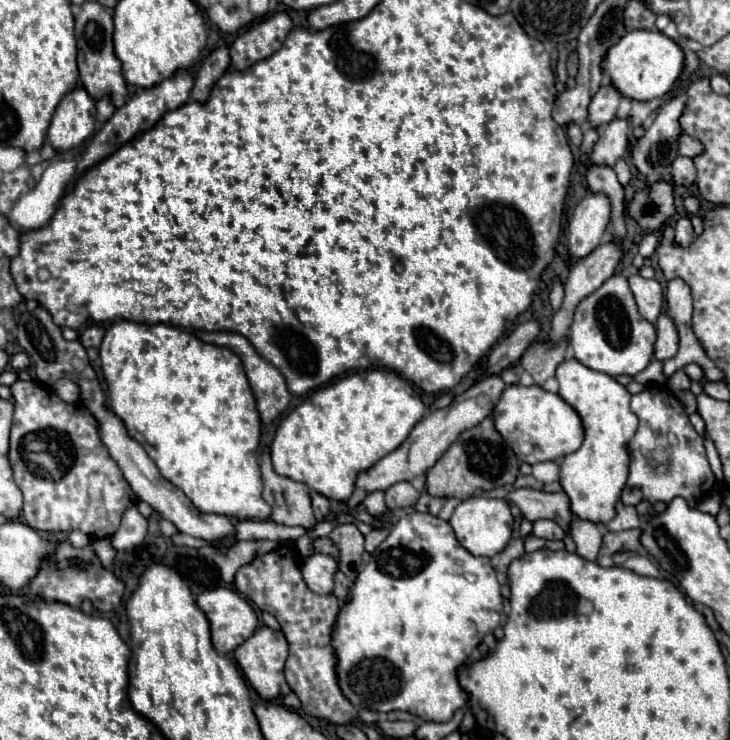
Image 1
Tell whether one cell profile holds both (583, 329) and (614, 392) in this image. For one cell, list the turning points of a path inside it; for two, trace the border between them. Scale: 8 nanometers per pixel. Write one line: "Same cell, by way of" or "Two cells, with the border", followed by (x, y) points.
Two cells, with the border (572, 355), (580, 363), (590, 367), (590, 369), (615, 376)

